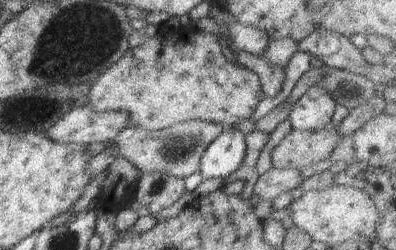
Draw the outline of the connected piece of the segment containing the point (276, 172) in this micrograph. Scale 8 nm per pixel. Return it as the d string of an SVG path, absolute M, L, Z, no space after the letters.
M269 168L265 174L257 178L253 187L253 195L260 201L273 201L277 196L299 187L305 178L301 171L293 169Z

